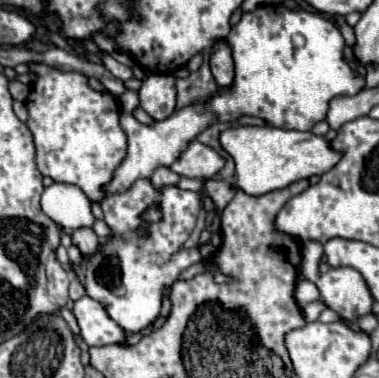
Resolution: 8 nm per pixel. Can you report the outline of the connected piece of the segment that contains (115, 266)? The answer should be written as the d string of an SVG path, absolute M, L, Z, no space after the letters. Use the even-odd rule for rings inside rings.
M140 179L126 193L108 195L106 199L102 199L100 205L104 211L104 221L116 237L112 237L108 245L100 245L98 253L90 259L82 259L80 267L72 269L84 285L86 293L94 301L102 303L110 319L116 321L122 331L140 333L160 315L162 289L170 287L178 279L182 269L200 261L198 249L182 249L184 241L190 237L196 225L196 217L202 207L200 195L192 191L182 191L178 187L166 187L162 191L156 191L150 179ZM154 201L160 203L164 217L160 223L146 225L150 237L144 239L136 233L136 229L144 225L140 219L142 211Z

